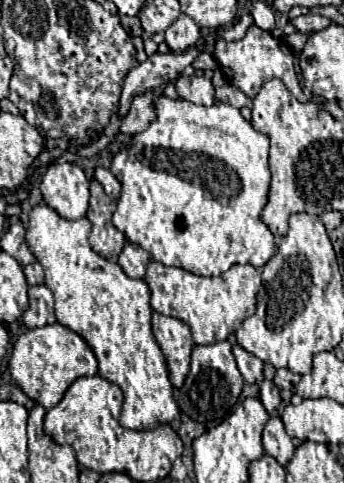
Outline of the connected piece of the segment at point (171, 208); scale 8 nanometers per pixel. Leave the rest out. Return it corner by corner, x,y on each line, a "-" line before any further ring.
164,94
156,102
156,120
140,134
132,138
132,144
124,150
120,150
114,160
112,160
112,174
118,178
122,184
122,194
118,198
116,212
112,216
112,224
124,234
132,244
142,246
146,252
152,254
156,262
162,262
166,266
178,266
184,268
192,274
198,276
220,276
234,264
250,264
254,268
262,268
274,254
276,254
276,244
274,244
274,234
268,230
268,226
260,220
260,212
268,202
268,188
270,188
270,168
268,168
268,136
256,132
250,122
246,122
240,114
238,108
216,102
214,106
196,106
192,102
186,102
182,98
170,100

